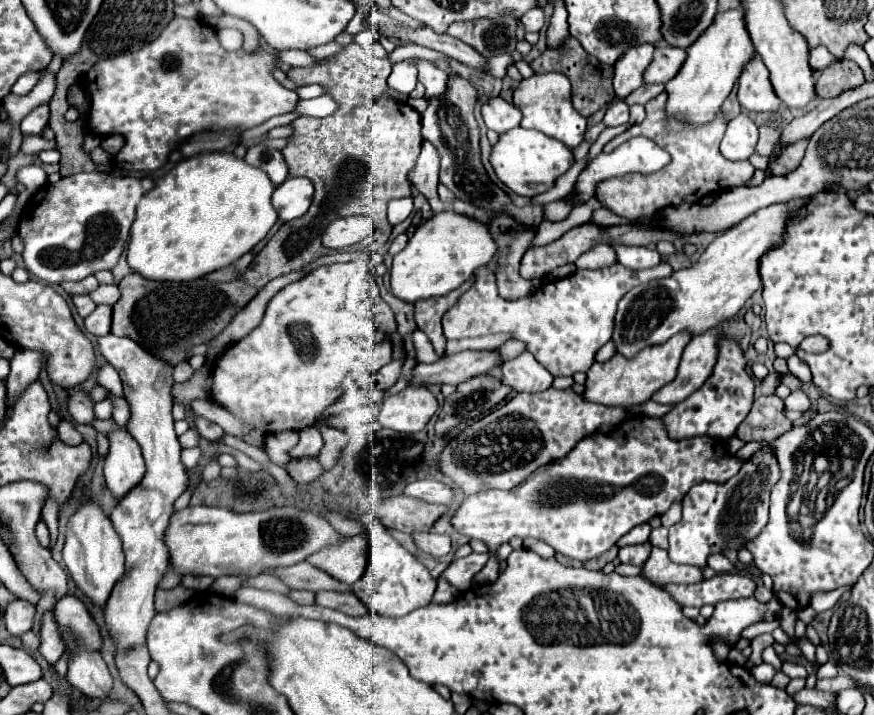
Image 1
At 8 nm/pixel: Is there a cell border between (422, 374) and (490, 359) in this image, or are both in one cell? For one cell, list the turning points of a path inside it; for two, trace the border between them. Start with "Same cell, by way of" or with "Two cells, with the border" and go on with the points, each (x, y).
Same cell, by way of (473, 356)

